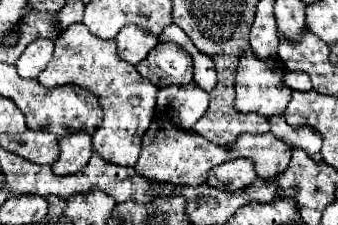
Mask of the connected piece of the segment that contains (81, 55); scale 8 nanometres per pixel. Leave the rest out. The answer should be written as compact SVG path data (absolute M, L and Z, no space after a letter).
M83 23L71 25L65 33L61 33L55 41L55 55L39 75L39 83L43 87L59 87L59 85L77 85L91 91L103 109L103 117L99 127L93 133L93 151L103 155L103 159L111 159L111 163L119 163L123 167L133 167L139 159L139 143L143 131L151 125L157 87L143 79L135 65L119 59L115 41L105 41L87 31Z

